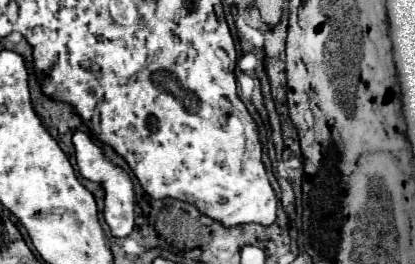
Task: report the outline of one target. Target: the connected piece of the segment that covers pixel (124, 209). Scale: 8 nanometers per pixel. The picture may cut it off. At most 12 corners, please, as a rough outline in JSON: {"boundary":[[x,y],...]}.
{"boundary":[[81,130],[73,144],[79,174],[105,188],[103,216],[111,234],[135,226],[131,178]]}

